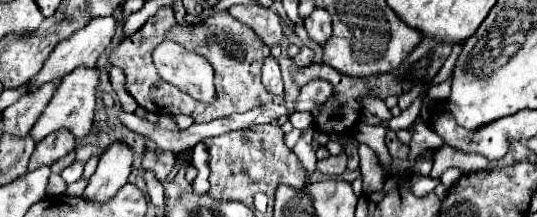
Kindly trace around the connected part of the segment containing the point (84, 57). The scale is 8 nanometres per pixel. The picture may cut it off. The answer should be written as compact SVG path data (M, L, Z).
M109 16L109 18L95 18L95 20L91 20L85 28L77 30L69 40L59 42L59 44L55 46L55 50L49 54L47 62L43 64L43 68L41 68L35 76L31 76L29 82L25 84L25 86L27 86L27 92L39 90L39 88L41 88L43 84L47 84L47 82L61 80L63 76L71 74L71 72L73 72L75 68L79 68L79 66L95 66L99 54L101 54L105 48L109 48L111 40L113 40L113 36L115 36L115 32L117 32L117 26L119 26L119 22L117 22L115 18L111 18L111 16Z

